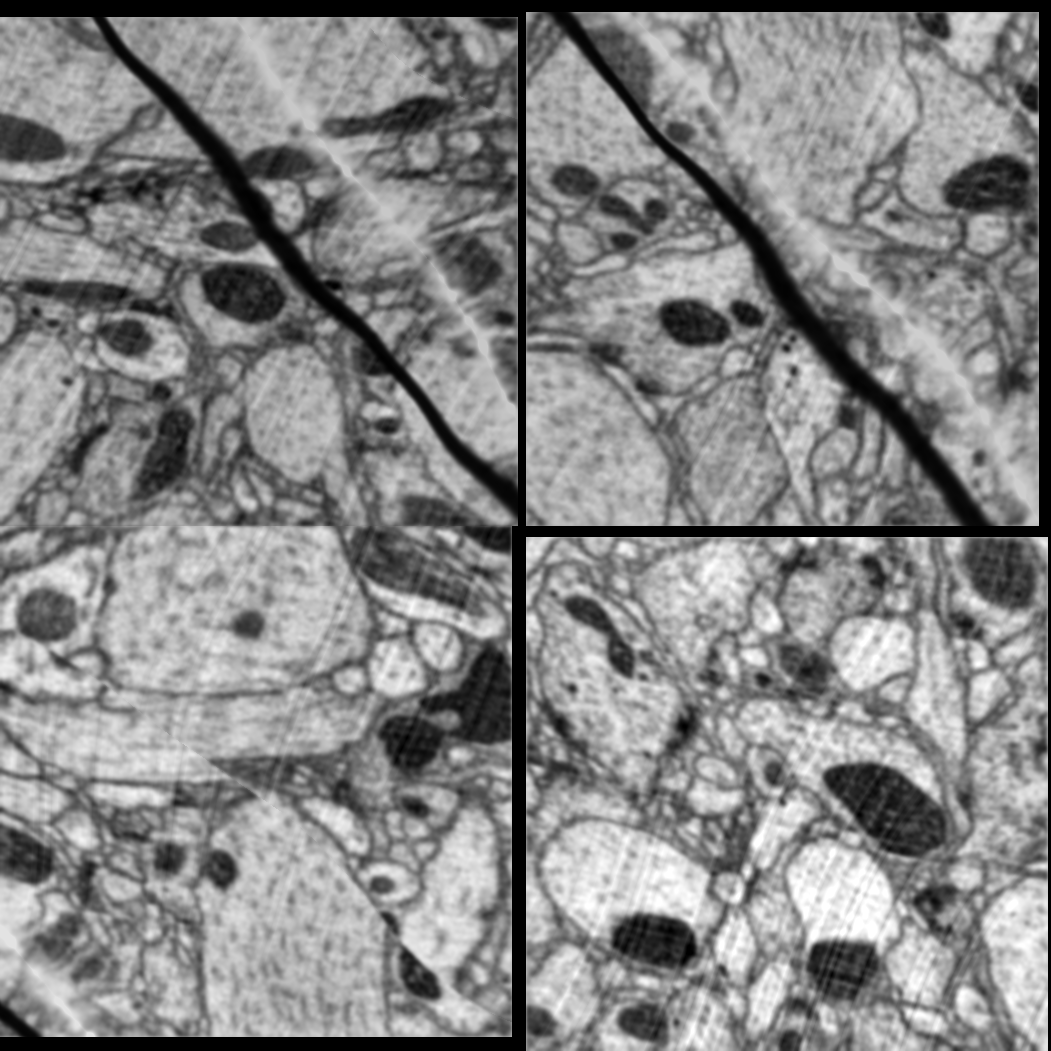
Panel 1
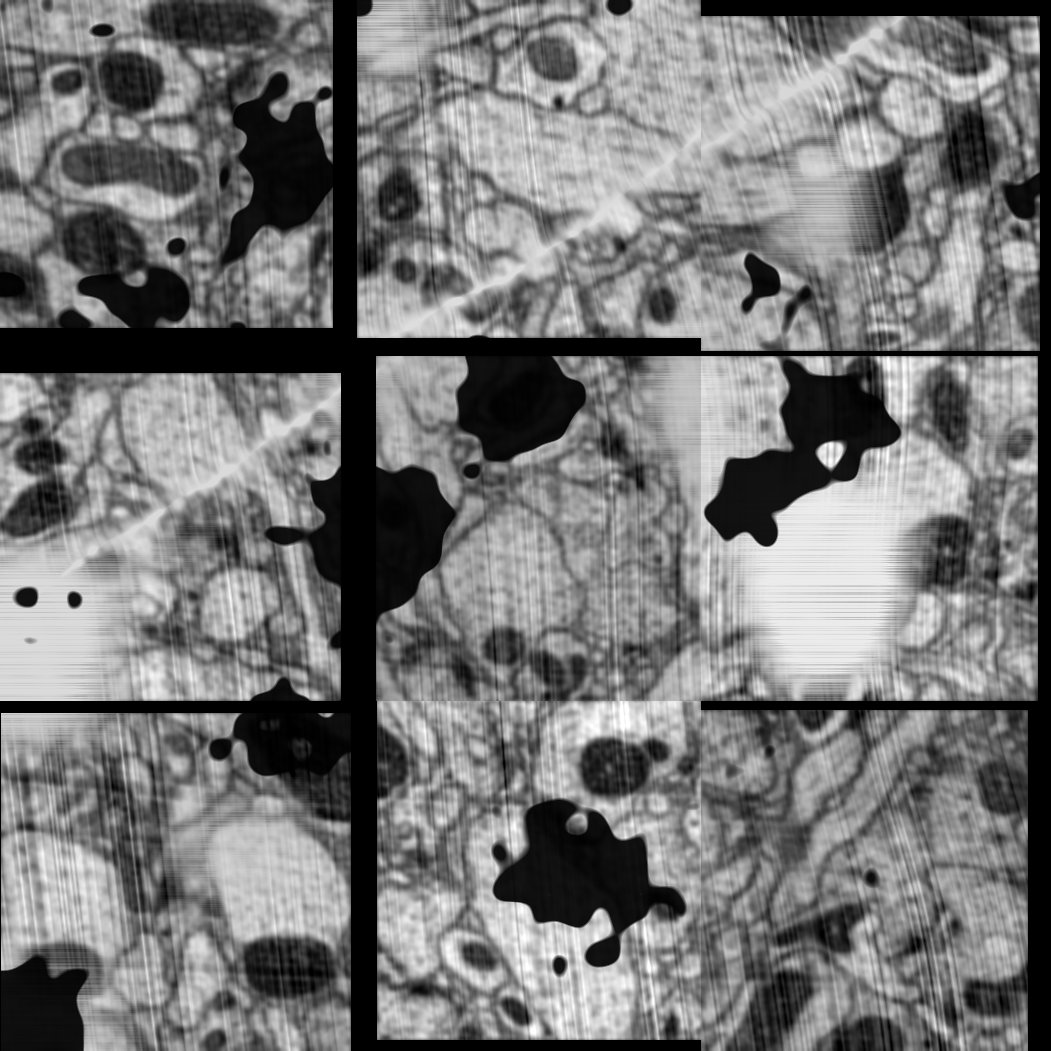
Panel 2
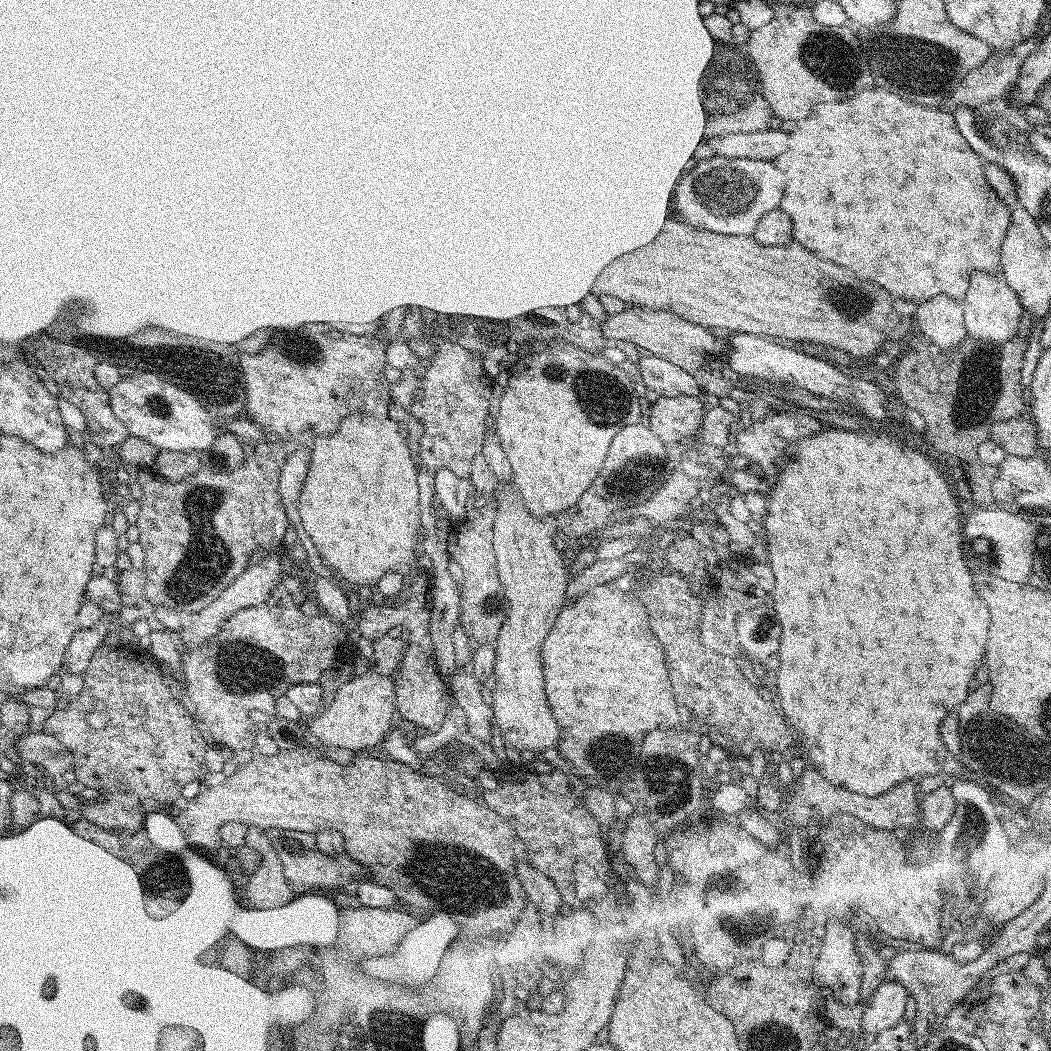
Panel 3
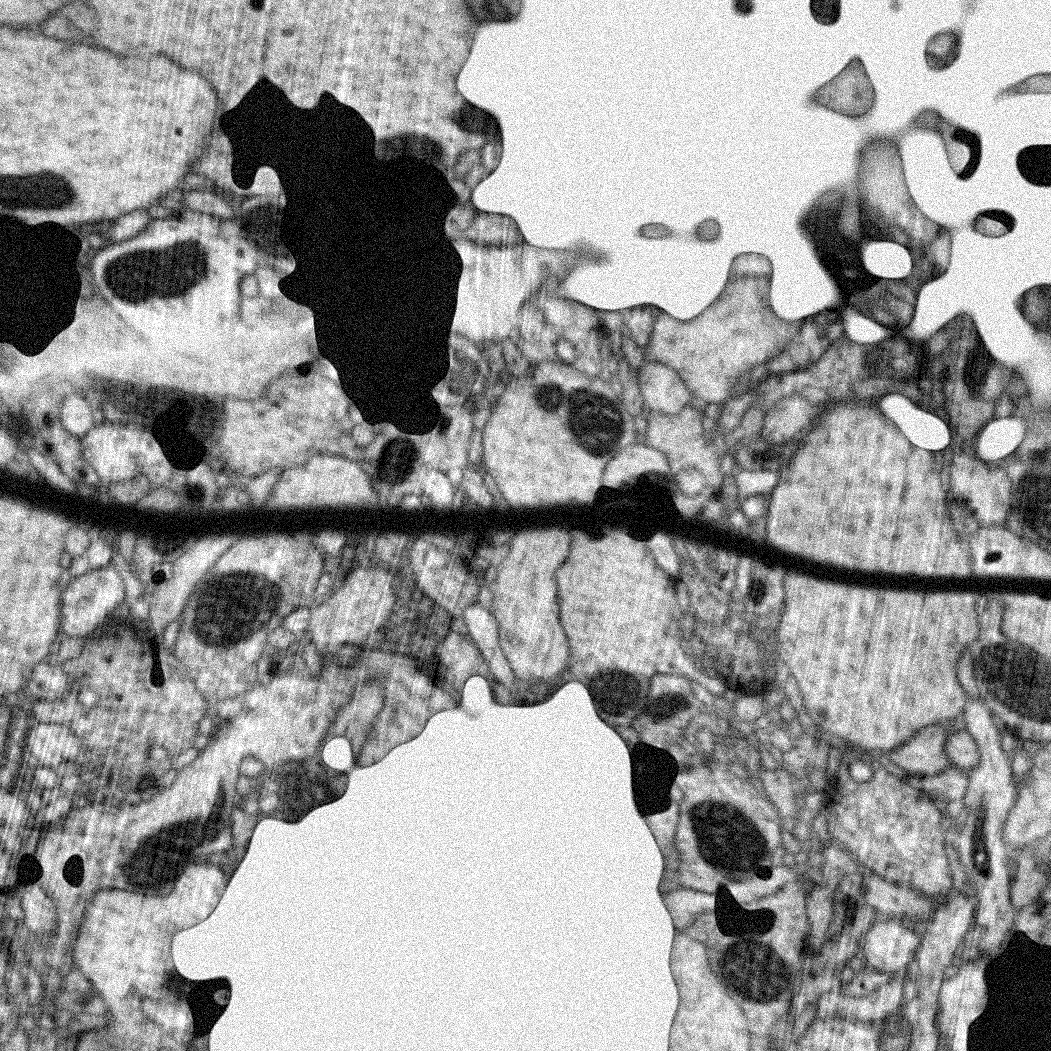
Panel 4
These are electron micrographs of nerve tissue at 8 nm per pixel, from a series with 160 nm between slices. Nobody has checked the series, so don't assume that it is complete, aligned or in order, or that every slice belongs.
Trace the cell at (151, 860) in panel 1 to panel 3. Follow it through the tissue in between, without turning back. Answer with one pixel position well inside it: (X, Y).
(763, 444)

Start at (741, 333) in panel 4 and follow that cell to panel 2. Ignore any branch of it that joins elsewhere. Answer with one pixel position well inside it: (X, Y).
(510, 226)

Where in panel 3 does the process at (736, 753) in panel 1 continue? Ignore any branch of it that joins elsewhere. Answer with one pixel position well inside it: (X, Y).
(267, 890)

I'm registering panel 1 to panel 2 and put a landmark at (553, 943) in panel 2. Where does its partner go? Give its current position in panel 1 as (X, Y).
(596, 494)

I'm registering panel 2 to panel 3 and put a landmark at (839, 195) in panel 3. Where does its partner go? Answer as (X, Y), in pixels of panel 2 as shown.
(666, 58)

